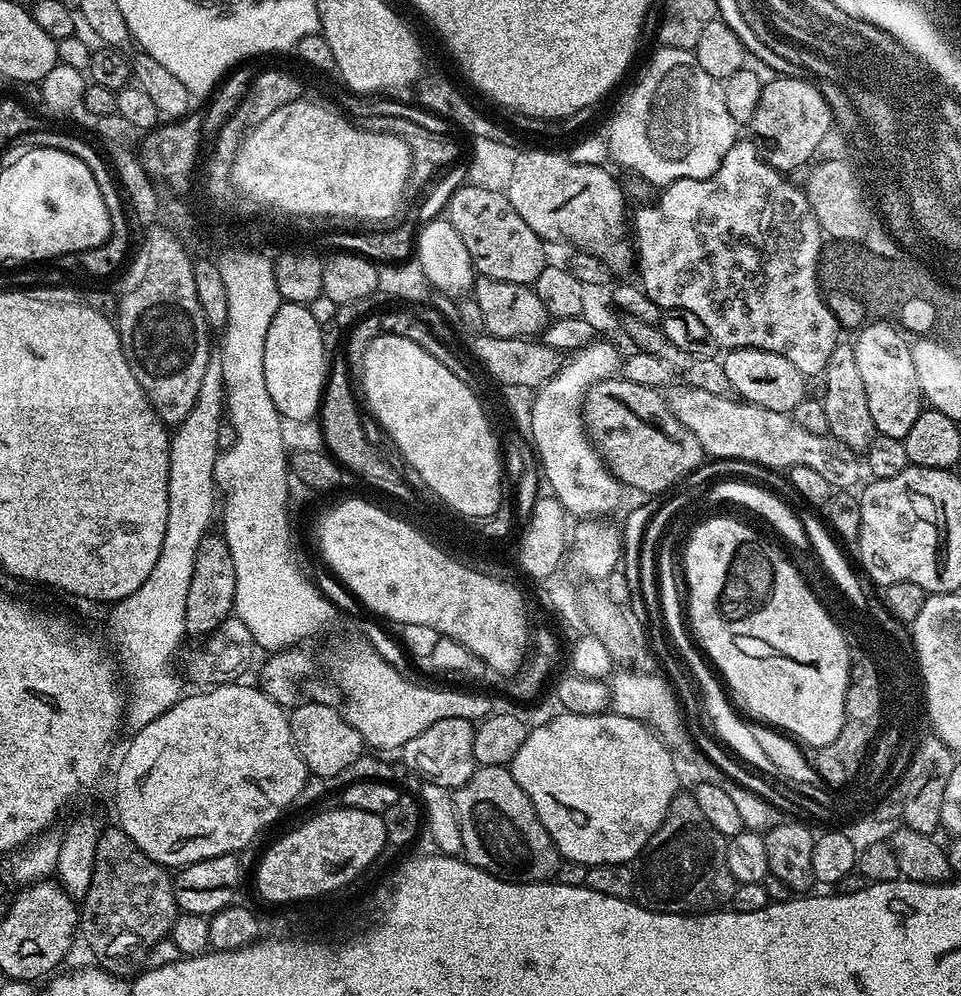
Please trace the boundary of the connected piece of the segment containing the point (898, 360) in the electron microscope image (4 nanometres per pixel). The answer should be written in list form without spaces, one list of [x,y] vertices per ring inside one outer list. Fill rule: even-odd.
[[[887,322],[867,323],[855,336],[856,340],[852,344],[854,362],[858,362],[862,386],[866,386],[866,402],[870,406],[870,415],[874,418],[877,433],[904,440],[922,410],[918,375],[911,358],[909,341],[904,341],[905,333],[899,327]]]

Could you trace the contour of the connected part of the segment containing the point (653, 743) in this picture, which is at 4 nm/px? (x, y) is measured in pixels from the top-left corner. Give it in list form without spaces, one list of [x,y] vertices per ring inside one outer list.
[[[612,710],[598,714],[561,711],[559,715],[529,731],[510,765],[514,782],[526,790],[564,860],[589,866],[635,861],[658,826],[662,826],[670,802],[678,794],[673,753],[647,723],[633,716],[618,716]]]

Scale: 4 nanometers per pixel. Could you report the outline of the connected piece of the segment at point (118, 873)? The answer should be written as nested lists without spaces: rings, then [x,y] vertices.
[[[112,826],[112,828],[105,827],[103,831],[101,831],[100,837],[98,838],[98,846],[94,850],[94,878],[90,878],[90,890],[86,890],[84,899],[79,905],[80,922],[78,925],[79,935],[82,937],[82,940],[84,936],[85,942],[88,943],[89,950],[96,955],[95,963],[99,965],[99,967],[103,968],[106,972],[111,972],[114,976],[122,976],[125,978],[139,973],[141,969],[145,967],[144,959],[150,950],[150,946],[154,946],[154,942],[165,939],[165,937],[171,933],[178,915],[174,890],[172,889],[172,881],[173,877],[170,875],[169,869],[165,868],[163,864],[154,862],[142,850],[138,850],[138,846],[135,842],[118,826]]]

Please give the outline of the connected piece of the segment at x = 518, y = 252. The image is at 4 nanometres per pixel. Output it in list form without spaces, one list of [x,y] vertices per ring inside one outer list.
[[[469,182],[464,186],[449,198],[446,218],[450,226],[458,230],[458,238],[462,238],[462,243],[466,245],[472,267],[480,276],[494,278],[498,282],[535,285],[538,274],[542,274],[546,267],[545,241],[534,234],[526,222],[522,222],[518,210],[510,206],[504,192],[482,189]]]

